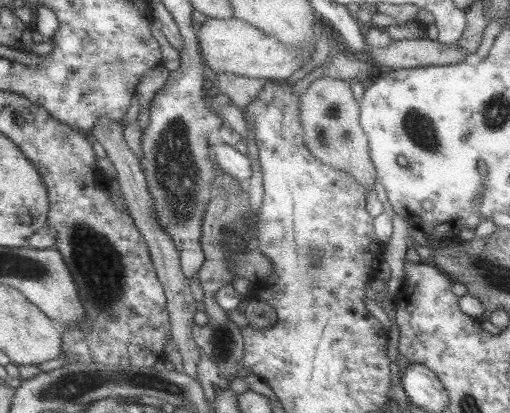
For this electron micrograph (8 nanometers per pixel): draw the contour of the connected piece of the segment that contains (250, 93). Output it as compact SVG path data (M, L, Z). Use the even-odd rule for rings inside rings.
M219 73L217 80L220 93L226 94L241 109L263 92L267 82L263 78L253 79L231 73Z

